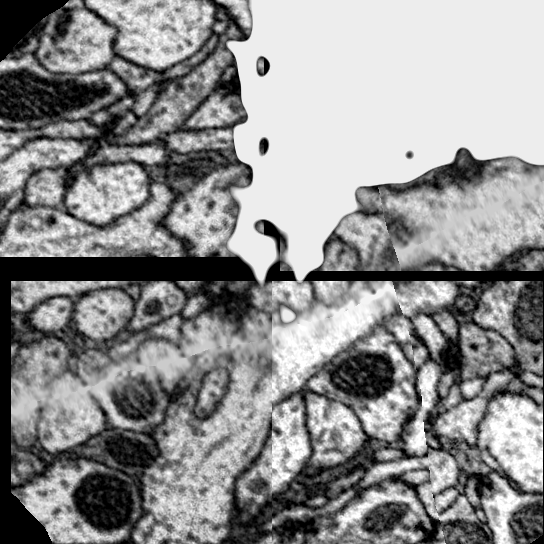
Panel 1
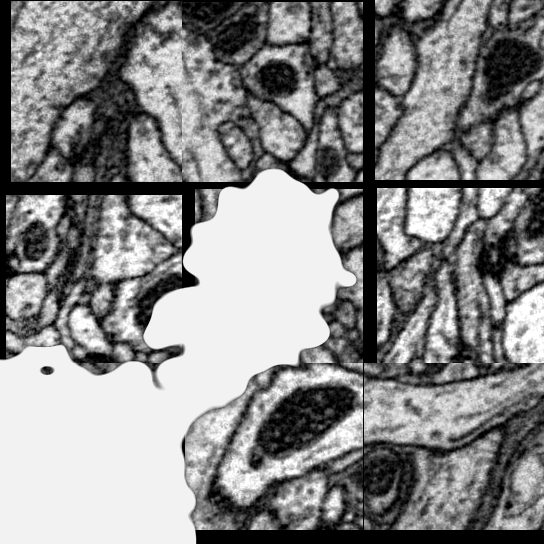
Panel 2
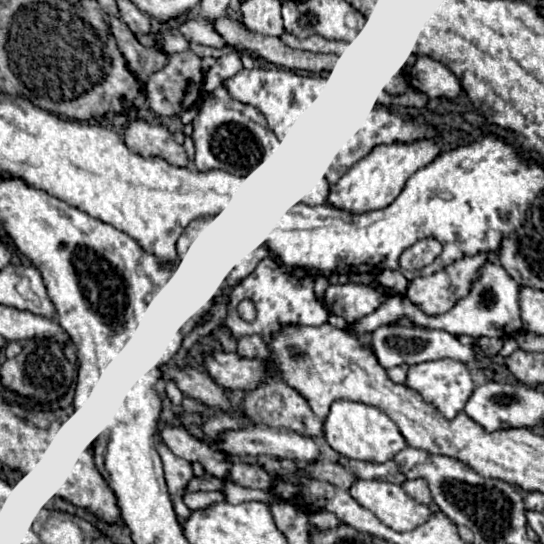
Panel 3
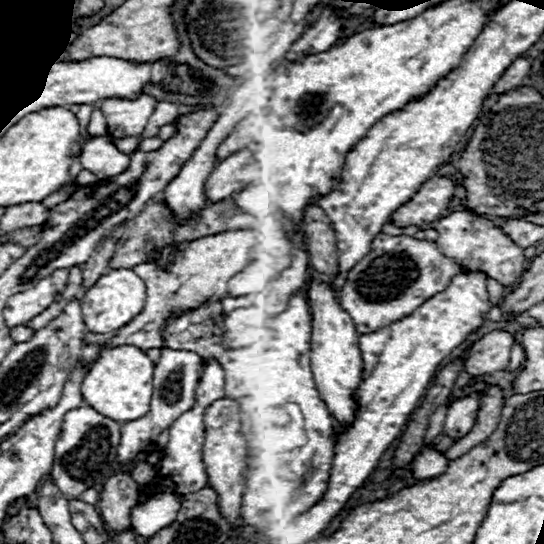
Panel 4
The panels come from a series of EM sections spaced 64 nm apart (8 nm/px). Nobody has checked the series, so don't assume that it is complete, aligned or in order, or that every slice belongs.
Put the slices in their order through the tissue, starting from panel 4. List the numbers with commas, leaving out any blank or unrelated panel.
4, 3, 2, 1

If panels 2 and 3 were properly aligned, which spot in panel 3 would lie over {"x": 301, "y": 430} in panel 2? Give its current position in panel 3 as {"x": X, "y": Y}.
{"x": 90, "y": 288}

